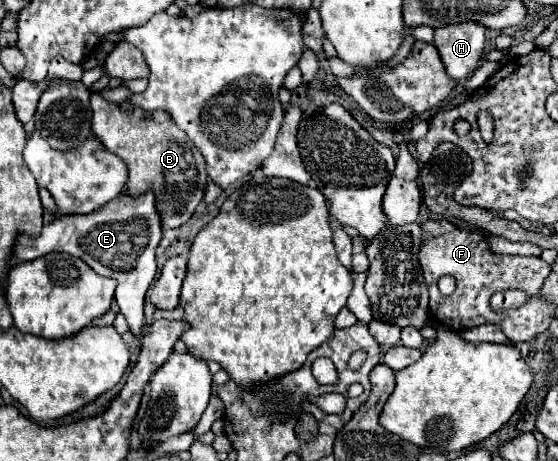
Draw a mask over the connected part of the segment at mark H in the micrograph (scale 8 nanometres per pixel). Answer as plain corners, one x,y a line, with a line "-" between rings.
463,22
437,28
433,44
441,54
447,74
455,80
463,80
473,74
483,60
485,26

